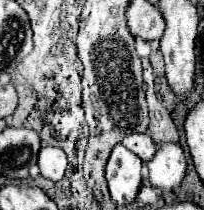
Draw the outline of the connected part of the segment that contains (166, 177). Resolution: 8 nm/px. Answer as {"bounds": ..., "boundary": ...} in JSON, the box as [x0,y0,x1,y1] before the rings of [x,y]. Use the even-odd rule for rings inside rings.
{"bounds":[147,143,185,191],"boundary":[[[165,143],[159,147],[155,157],[147,163],[149,181],[153,187],[163,191],[173,191],[181,185],[185,177],[185,155],[179,143]]]}

